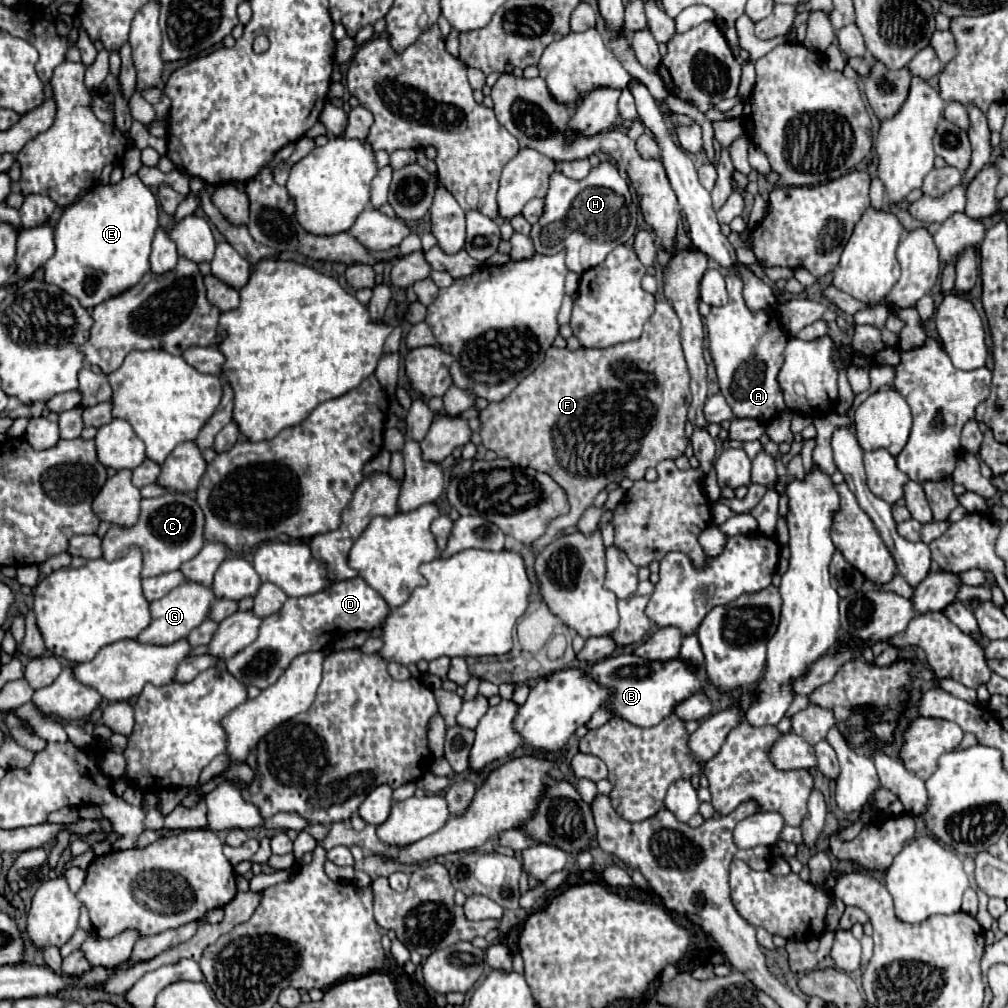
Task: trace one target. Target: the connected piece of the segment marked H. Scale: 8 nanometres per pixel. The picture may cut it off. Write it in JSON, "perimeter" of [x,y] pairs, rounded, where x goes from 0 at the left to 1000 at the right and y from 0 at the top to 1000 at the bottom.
{"perimeter":[[[596,161],[592,167],[586,167],[584,175],[582,175],[582,177],[578,177],[578,179],[566,179],[566,177],[559,175],[557,171],[551,171],[551,175],[547,175],[547,185],[545,185],[545,190],[543,190],[543,194],[541,194],[539,212],[537,212],[535,220],[531,220],[531,222],[527,224],[527,238],[529,238],[531,250],[533,250],[533,252],[539,252],[539,254],[541,254],[541,252],[543,252],[543,254],[547,254],[547,252],[553,252],[553,250],[561,248],[561,250],[563,250],[563,266],[564,266],[566,270],[570,270],[570,272],[578,272],[580,268],[590,266],[592,262],[596,262],[596,260],[600,258],[600,254],[602,254],[606,248],[610,248],[614,242],[622,242],[622,240],[628,236],[630,226],[632,226],[632,204],[628,202],[628,196],[626,196],[626,190],[624,190],[622,181],[616,177],[614,169],[612,169],[606,161]]]}

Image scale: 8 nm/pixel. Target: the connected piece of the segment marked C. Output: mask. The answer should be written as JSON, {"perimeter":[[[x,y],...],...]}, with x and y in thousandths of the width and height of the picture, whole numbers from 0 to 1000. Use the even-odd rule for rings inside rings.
{"perimeter":[[[166,488],[158,494],[144,494],[140,496],[140,508],[138,516],[132,524],[120,524],[110,522],[100,538],[102,554],[106,558],[118,556],[126,552],[130,542],[140,544],[142,548],[142,573],[160,571],[172,565],[178,565],[178,562],[186,556],[189,556],[197,544],[201,544],[201,508],[191,492],[180,490],[180,488]]]}

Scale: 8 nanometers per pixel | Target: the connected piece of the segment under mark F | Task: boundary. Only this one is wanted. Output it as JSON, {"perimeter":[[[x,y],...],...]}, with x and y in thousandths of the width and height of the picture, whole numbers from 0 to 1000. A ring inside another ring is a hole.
{"perimeter":[[[652,300],[650,312],[640,321],[634,337],[598,347],[574,345],[570,349],[547,343],[539,363],[519,375],[503,395],[485,399],[485,403],[475,409],[477,440],[483,446],[489,446],[495,454],[505,456],[511,462],[527,462],[533,468],[545,470],[563,488],[566,508],[547,518],[547,524],[543,526],[545,532],[553,532],[559,524],[568,524],[602,480],[614,480],[618,474],[636,476],[642,464],[652,462],[662,454],[670,456],[680,448],[680,415],[686,401],[686,389],[674,327],[676,321],[666,302]],[[612,403],[618,409],[608,409]]]}

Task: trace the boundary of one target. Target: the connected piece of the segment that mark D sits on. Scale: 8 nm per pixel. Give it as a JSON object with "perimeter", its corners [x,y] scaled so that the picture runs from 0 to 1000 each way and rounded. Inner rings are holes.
{"perimeter":[[[356,571],[328,579],[324,585],[309,591],[287,593],[273,611],[259,615],[255,635],[223,657],[225,667],[229,667],[229,671],[233,671],[241,681],[255,681],[257,685],[263,685],[275,677],[293,651],[309,645],[320,645],[326,637],[344,627],[376,623],[384,609],[386,601],[382,595]]]}

